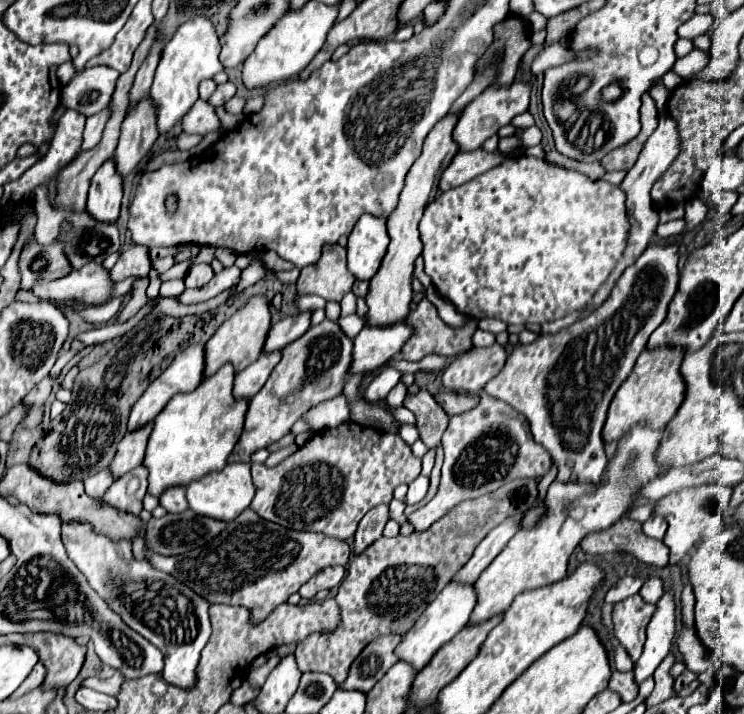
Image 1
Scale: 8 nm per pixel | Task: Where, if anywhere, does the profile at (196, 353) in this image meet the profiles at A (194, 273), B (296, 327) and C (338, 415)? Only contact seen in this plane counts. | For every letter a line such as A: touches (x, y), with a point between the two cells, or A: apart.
A: apart
B: apart
C: apart

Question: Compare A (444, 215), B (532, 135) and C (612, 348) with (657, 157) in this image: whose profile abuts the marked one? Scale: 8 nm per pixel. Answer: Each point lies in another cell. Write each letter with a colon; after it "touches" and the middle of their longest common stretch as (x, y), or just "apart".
A: touches (629, 225)
B: apart
C: touches (638, 257)

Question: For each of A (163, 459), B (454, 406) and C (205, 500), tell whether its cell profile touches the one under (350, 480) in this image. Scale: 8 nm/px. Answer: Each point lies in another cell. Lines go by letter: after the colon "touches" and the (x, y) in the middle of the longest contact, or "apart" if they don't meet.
A: apart
B: apart
C: touches (253, 484)

